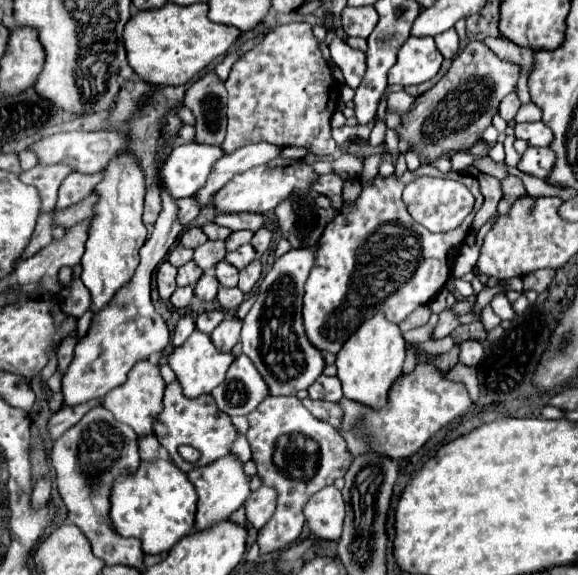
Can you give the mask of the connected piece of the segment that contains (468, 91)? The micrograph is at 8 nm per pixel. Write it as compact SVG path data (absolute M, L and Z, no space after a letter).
M470 40L464 46L464 50L456 54L446 76L432 90L420 94L410 106L410 110L402 114L402 124L396 128L396 134L400 140L406 140L410 150L414 150L418 158L424 160L426 164L440 160L448 152L468 150L480 140L482 132L492 124L492 116L498 112L500 100L506 94L510 94L510 90L516 88L516 82L518 82L518 66L510 66L510 62L502 62L484 42Z

